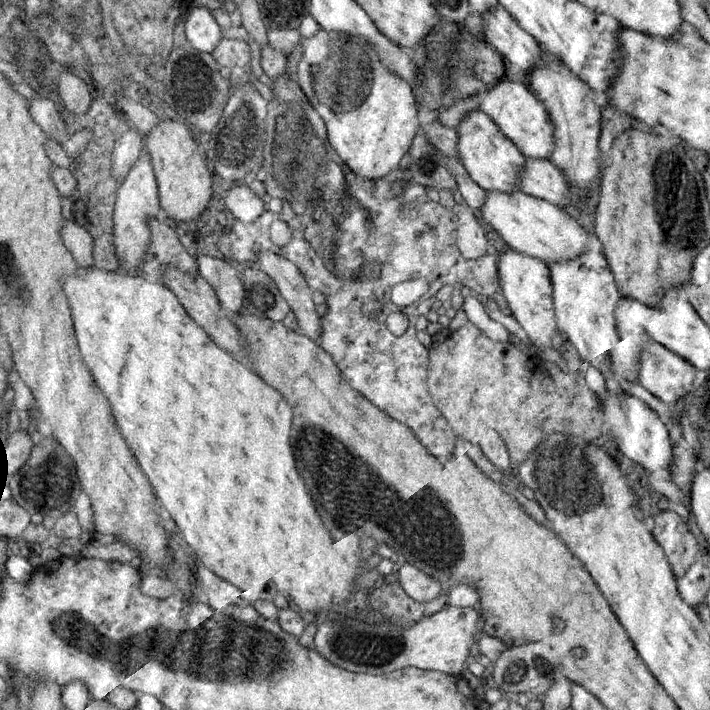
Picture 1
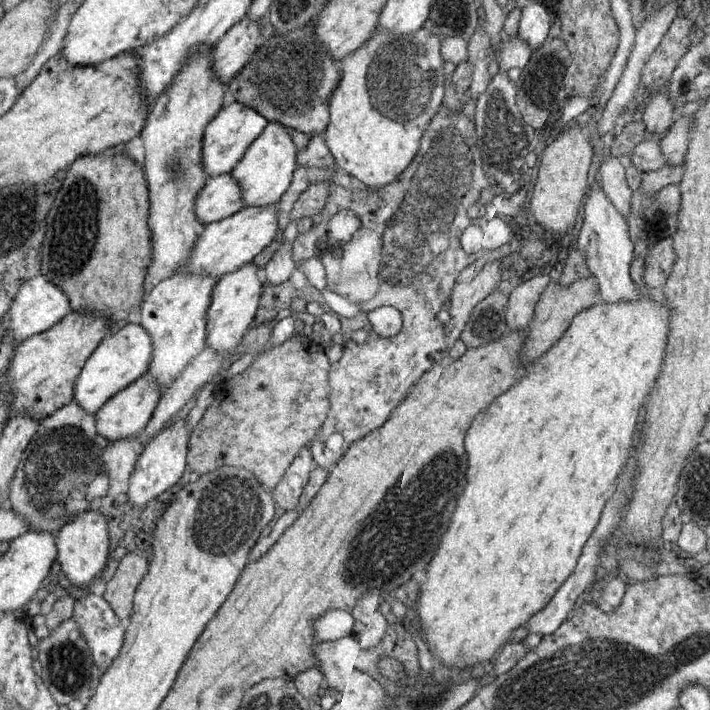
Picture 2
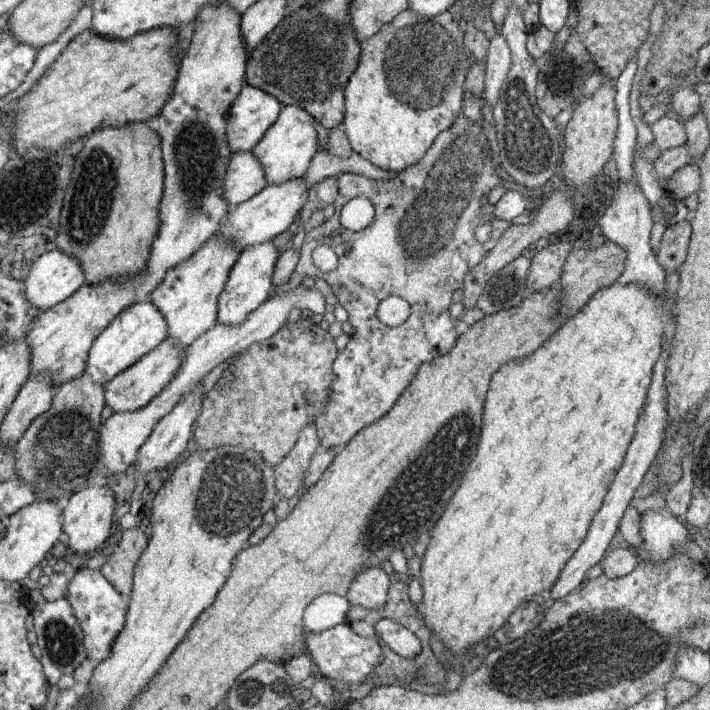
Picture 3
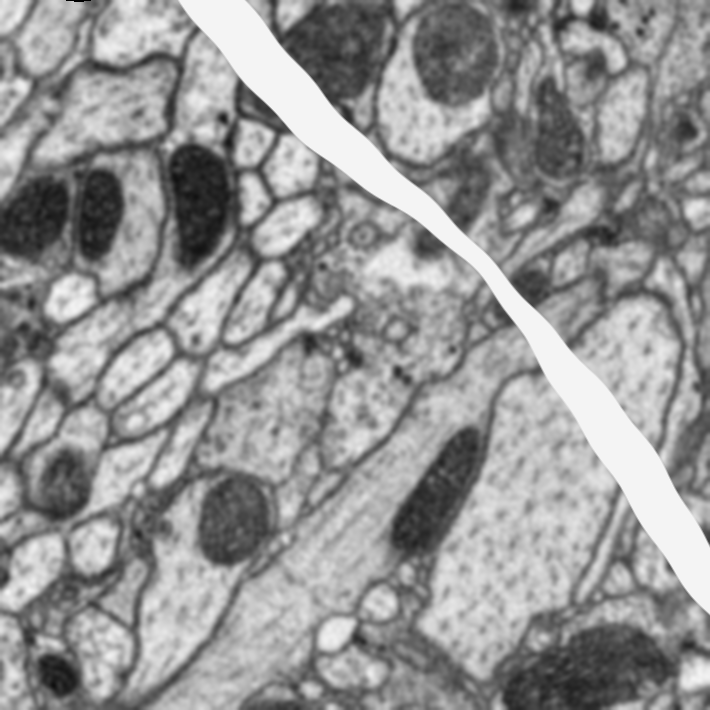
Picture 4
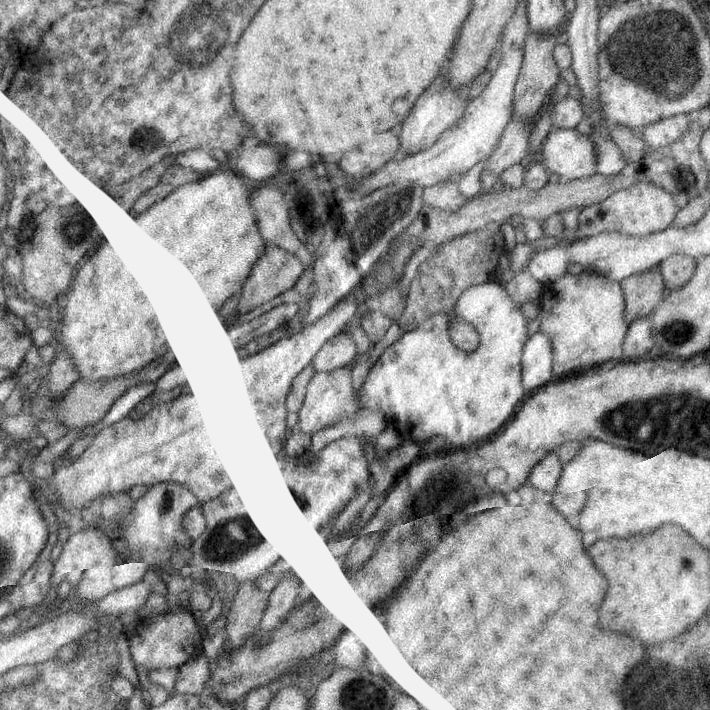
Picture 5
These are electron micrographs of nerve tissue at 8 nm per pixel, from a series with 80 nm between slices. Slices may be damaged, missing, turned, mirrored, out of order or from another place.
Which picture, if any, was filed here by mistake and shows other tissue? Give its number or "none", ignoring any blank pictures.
5

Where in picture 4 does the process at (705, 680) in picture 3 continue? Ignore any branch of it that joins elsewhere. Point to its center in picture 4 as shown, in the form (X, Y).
(695, 673)

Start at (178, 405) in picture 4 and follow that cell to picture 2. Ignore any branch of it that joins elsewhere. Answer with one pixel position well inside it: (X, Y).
(125, 415)

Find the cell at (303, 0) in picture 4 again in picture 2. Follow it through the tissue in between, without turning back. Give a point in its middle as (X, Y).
(230, 54)

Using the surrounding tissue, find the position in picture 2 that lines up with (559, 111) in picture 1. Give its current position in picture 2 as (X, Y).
(185, 137)

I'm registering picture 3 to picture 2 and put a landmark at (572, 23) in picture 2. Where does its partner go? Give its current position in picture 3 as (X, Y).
(592, 19)

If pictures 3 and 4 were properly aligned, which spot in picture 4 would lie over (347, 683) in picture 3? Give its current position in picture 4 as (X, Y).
(367, 701)

